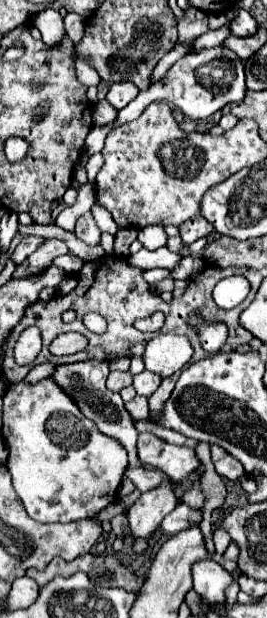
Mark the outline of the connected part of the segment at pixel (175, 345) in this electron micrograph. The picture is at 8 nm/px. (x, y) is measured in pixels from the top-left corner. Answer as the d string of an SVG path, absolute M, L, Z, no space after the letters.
M156 335L146 345L142 355L145 369L170 377L182 369L192 357L192 347L186 337L180 335Z

